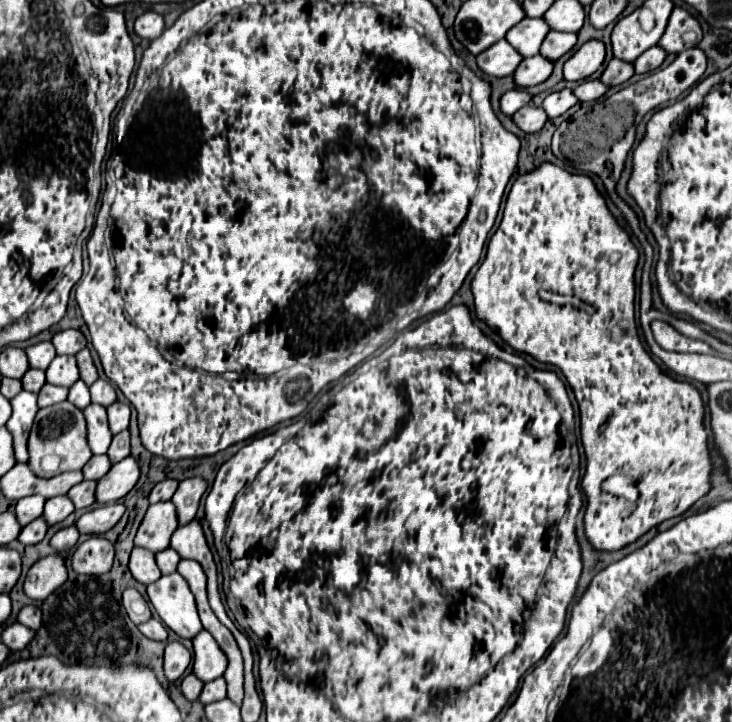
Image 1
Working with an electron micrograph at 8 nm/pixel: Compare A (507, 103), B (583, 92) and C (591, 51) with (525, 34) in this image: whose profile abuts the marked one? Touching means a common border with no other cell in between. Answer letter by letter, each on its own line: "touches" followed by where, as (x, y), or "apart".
A: apart
B: apart
C: apart

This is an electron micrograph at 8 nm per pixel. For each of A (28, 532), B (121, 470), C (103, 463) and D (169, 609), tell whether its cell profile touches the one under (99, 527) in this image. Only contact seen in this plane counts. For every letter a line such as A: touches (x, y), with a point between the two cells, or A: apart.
A: apart
B: touches (111, 502)
C: apart
D: apart

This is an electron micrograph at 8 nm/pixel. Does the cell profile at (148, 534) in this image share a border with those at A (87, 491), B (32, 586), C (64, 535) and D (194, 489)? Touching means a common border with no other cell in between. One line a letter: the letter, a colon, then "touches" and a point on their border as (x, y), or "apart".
A: apart
B: apart
C: apart
D: touches (175, 511)

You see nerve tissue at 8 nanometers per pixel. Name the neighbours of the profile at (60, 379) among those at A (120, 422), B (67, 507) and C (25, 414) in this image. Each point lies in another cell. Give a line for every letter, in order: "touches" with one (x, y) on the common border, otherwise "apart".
A: apart
B: apart
C: apart

